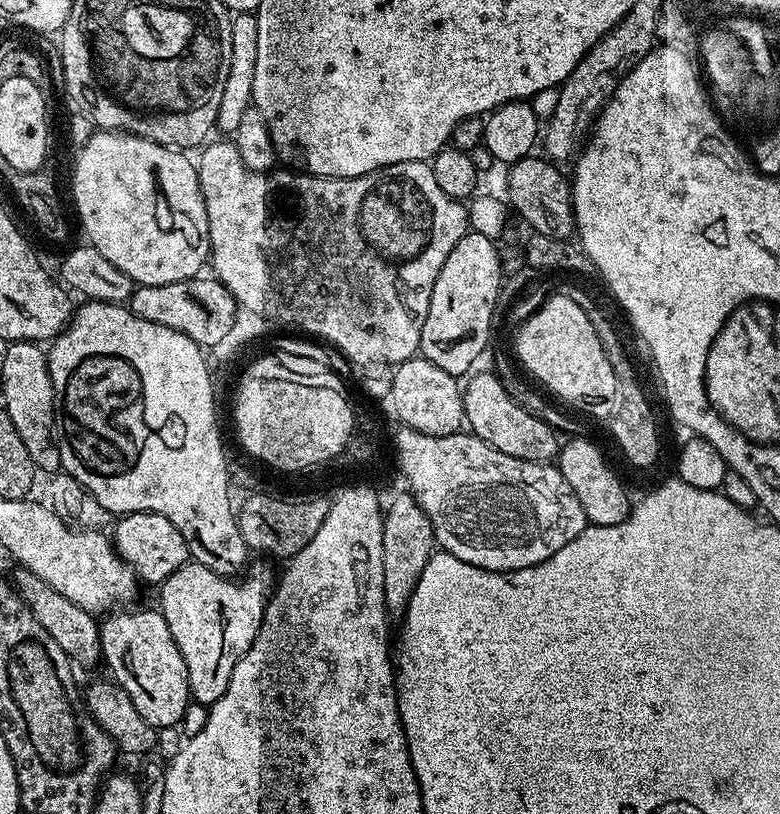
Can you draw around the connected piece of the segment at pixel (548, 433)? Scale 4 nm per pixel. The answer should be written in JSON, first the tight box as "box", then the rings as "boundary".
{"box":[462,371,562,461],"boundary":[[[495,371],[478,372],[471,377],[473,380],[469,382],[468,388],[466,384],[462,392],[464,419],[467,427],[472,427],[469,428],[471,435],[485,440],[490,446],[494,446],[494,450],[502,450],[502,454],[510,454],[510,458],[555,461],[562,447],[562,440],[556,429],[545,420],[539,420],[534,413],[527,412],[502,386]]]}

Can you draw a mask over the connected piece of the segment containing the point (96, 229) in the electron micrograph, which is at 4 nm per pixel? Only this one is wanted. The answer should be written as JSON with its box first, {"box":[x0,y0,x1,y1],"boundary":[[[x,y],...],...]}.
{"box":[72,130,210,285],"boundary":[[[96,130],[89,141],[78,148],[76,152],[76,165],[72,168],[72,200],[76,203],[76,212],[80,215],[80,224],[88,235],[87,243],[102,254],[102,258],[110,258],[122,274],[129,276],[137,285],[142,284],[169,284],[170,282],[182,282],[191,280],[201,275],[200,267],[207,265],[210,260],[208,246],[208,219],[206,218],[206,206],[202,198],[202,190],[198,182],[196,164],[188,161],[183,151],[167,148],[164,144],[150,142],[141,136],[135,136],[129,132],[109,132]]]}

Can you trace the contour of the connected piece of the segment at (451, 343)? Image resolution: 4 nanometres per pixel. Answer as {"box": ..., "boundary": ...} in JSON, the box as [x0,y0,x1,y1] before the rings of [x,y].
{"box":[419,231,506,378],"boundary":[[[468,231],[454,250],[442,262],[442,270],[438,270],[438,278],[434,282],[434,290],[430,294],[430,310],[426,310],[426,322],[422,322],[422,338],[419,355],[425,360],[434,362],[438,370],[446,370],[446,374],[457,378],[463,372],[473,371],[472,363],[484,352],[488,339],[492,336],[492,315],[496,312],[496,304],[500,300],[501,283],[506,272],[500,269],[500,252],[496,249],[497,241],[485,234]]]}

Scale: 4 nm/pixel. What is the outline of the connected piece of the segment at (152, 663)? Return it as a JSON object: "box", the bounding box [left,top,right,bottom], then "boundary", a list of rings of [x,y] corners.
{"box":[99,607,190,730],"boundary":[[[155,607],[140,608],[137,612],[109,611],[99,621],[100,626],[100,654],[103,663],[108,663],[111,679],[119,684],[126,694],[130,694],[130,702],[150,722],[152,727],[163,730],[171,726],[179,725],[186,706],[190,703],[188,690],[188,675],[186,674],[186,662],[170,634],[170,626],[166,626],[166,618]]]}

